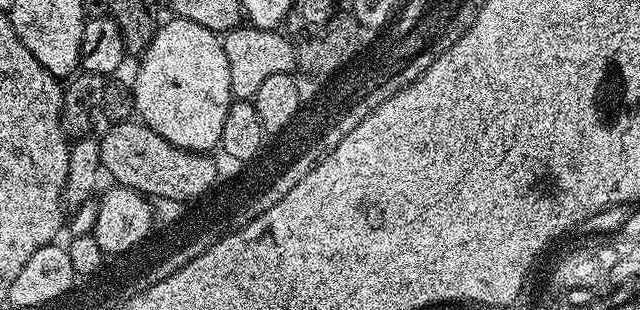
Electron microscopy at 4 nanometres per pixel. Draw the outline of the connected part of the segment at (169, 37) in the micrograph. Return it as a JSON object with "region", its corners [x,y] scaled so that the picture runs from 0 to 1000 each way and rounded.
{"region":[[[264,58],[264,74],[252,71],[239,106],[238,129],[230,155],[227,155],[219,194],[219,219],[213,229],[213,258],[205,258],[203,277],[206,310],[213,329],[211,368],[216,374],[217,394],[228,400],[234,416],[241,416],[241,429],[247,429],[247,442],[256,442],[259,455],[266,455],[266,468],[283,474],[286,487],[317,487],[330,490],[333,477],[342,465],[347,442],[347,403],[353,394],[353,365],[359,352],[359,339],[366,329],[363,316],[363,290],[359,287],[359,210],[356,187],[350,168],[350,142],[345,116],[339,103],[322,94],[322,81],[303,81],[303,68],[291,68],[289,61]]]}

